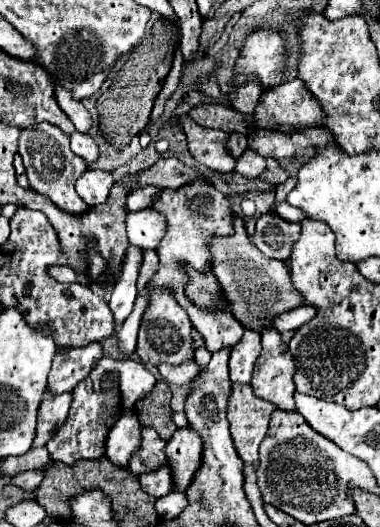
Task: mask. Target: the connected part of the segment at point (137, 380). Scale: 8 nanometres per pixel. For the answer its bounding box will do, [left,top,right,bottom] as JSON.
[89,357,156,409]

